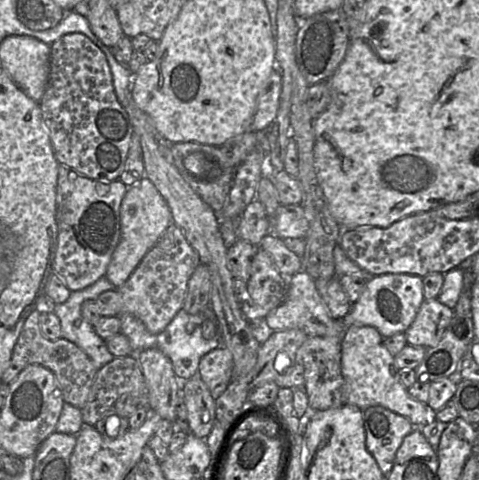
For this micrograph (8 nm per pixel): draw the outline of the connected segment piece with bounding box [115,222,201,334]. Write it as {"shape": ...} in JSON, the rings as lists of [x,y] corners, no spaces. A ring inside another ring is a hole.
{"shape":[[[172,222],[128,280],[115,288],[122,299],[121,313],[129,313],[140,319],[152,334],[163,332],[183,308],[188,282],[200,263],[198,253],[182,230]]]}

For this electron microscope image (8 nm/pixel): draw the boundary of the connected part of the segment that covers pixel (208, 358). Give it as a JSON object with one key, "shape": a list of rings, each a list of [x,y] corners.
{"shape":[[[219,346],[202,357],[198,374],[216,400],[232,379],[233,356],[229,349]]]}

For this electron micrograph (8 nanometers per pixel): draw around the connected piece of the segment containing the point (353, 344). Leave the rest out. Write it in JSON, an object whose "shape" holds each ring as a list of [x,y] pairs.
{"shape":[[[351,325],[346,328],[341,343],[341,372],[344,379],[344,402],[361,410],[382,406],[409,419],[415,428],[421,428],[432,420],[434,411],[415,400],[404,387],[394,356],[383,345],[383,336],[371,326]]]}

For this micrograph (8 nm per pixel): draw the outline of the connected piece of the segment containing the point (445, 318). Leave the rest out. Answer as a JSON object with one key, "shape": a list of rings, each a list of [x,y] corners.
{"shape":[[[424,299],[413,323],[404,332],[407,343],[425,348],[436,346],[453,315],[453,310],[438,299]]]}

